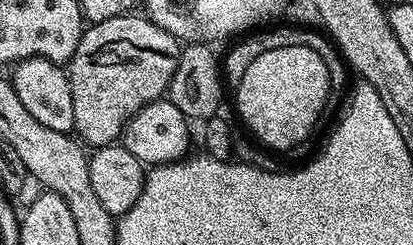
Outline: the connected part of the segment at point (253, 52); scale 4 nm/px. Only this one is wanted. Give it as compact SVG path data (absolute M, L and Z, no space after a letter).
M277 26L274 30L265 30L269 28L261 28L256 32L249 32L240 40L234 41L226 54L223 54L223 78L226 83L236 84L243 80L243 72L247 72L247 67L257 59L263 52L271 52L271 48L311 48L315 52L319 52L319 56L323 56L323 64L327 64L327 72L329 73L329 100L327 109L319 116L319 120L315 124L312 133L322 136L328 135L333 127L341 121L341 115L345 113L347 105L347 87L350 85L350 71L347 69L347 63L341 57L336 46L324 33L316 34L313 30L304 30L301 26Z

